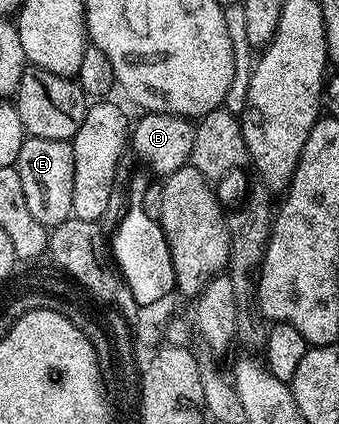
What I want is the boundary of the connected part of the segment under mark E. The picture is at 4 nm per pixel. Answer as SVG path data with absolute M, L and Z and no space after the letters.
M27 136L26 142L20 147L16 168L20 175L20 187L24 187L24 200L28 202L28 211L32 211L32 215L40 219L42 225L53 227L70 220L74 190L74 147L70 141Z

